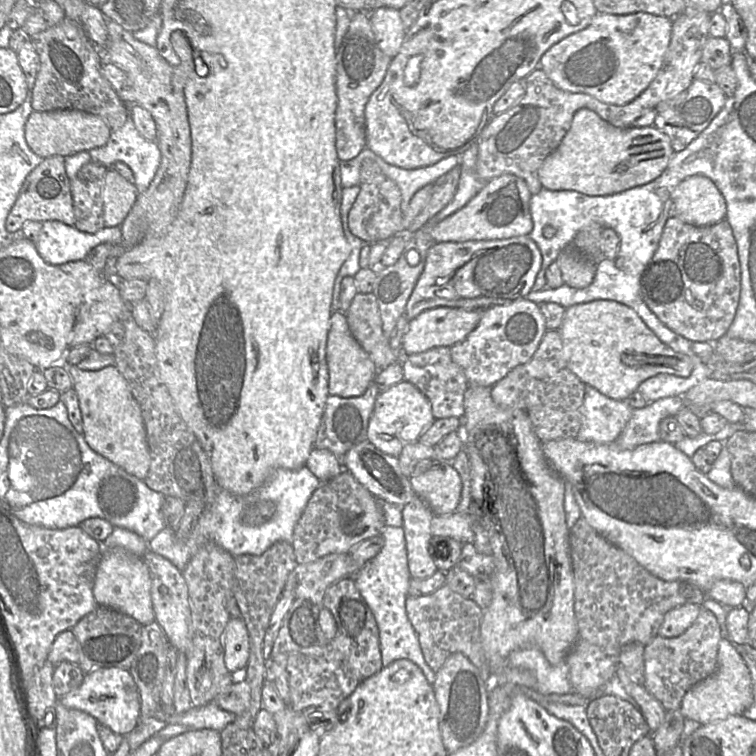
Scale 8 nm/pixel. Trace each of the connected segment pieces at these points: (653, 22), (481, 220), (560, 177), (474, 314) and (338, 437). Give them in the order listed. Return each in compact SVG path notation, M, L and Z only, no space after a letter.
M597 13L583 30L549 48L539 68L561 90L588 94L611 105L625 105L640 95L659 72L672 36L672 19L648 13Z
M502 174L489 180L465 206L435 223L431 236L438 243L498 240L528 235L533 228L529 211L531 197L523 179L512 174Z
M580 109L558 147L543 161L538 178L547 190L577 191L587 196L613 195L658 178L673 154L669 137L654 125L618 128L593 111Z
M436 307L426 310L409 321L403 337L401 352L403 356L422 353L436 347L452 347L461 342L473 331L481 320L483 311L453 307Z
M373 381L365 393L358 397L344 398L329 394L317 431L315 447L319 449L328 449L341 461L343 456L352 447L361 442L368 441L367 430L369 420L379 393L377 384Z

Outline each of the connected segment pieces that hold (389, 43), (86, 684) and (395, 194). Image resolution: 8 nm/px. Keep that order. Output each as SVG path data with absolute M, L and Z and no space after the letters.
M378 7L369 12L369 20L378 47L388 57L396 56L406 33L399 10Z
M102 667L84 675L81 685L63 697L58 697L66 708L88 713L98 723L119 735L128 735L139 723L140 695L133 676L128 669L120 667Z
M366 159L360 167L360 191L348 213L351 233L367 244L388 242L402 231L401 193L394 181L383 174L373 160Z

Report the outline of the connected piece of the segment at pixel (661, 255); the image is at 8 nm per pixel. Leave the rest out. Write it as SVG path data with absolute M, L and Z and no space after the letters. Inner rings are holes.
M671 214L641 277L641 294L648 308L664 325L689 341L715 343L734 321L740 291L737 244L728 221L698 227Z

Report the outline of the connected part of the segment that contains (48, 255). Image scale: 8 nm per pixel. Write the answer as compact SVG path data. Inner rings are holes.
M44 221L35 247L42 259L51 265L62 265L72 261L85 260L87 254L102 243L123 243L120 227L104 227L96 233L86 233L78 230L75 226L69 226L60 221Z

